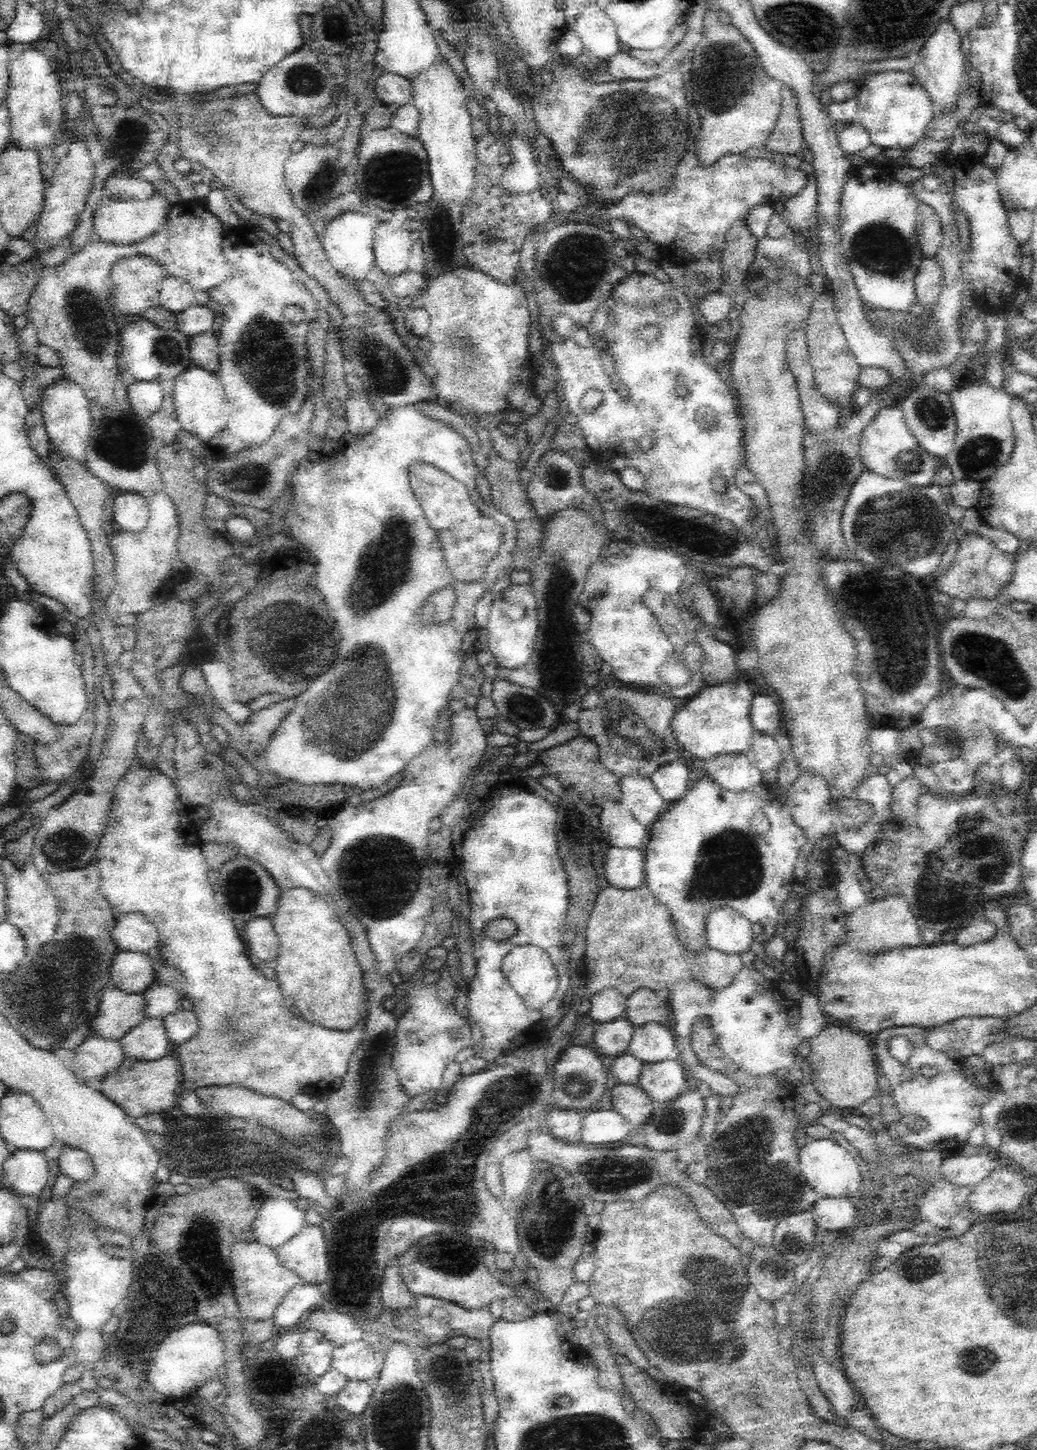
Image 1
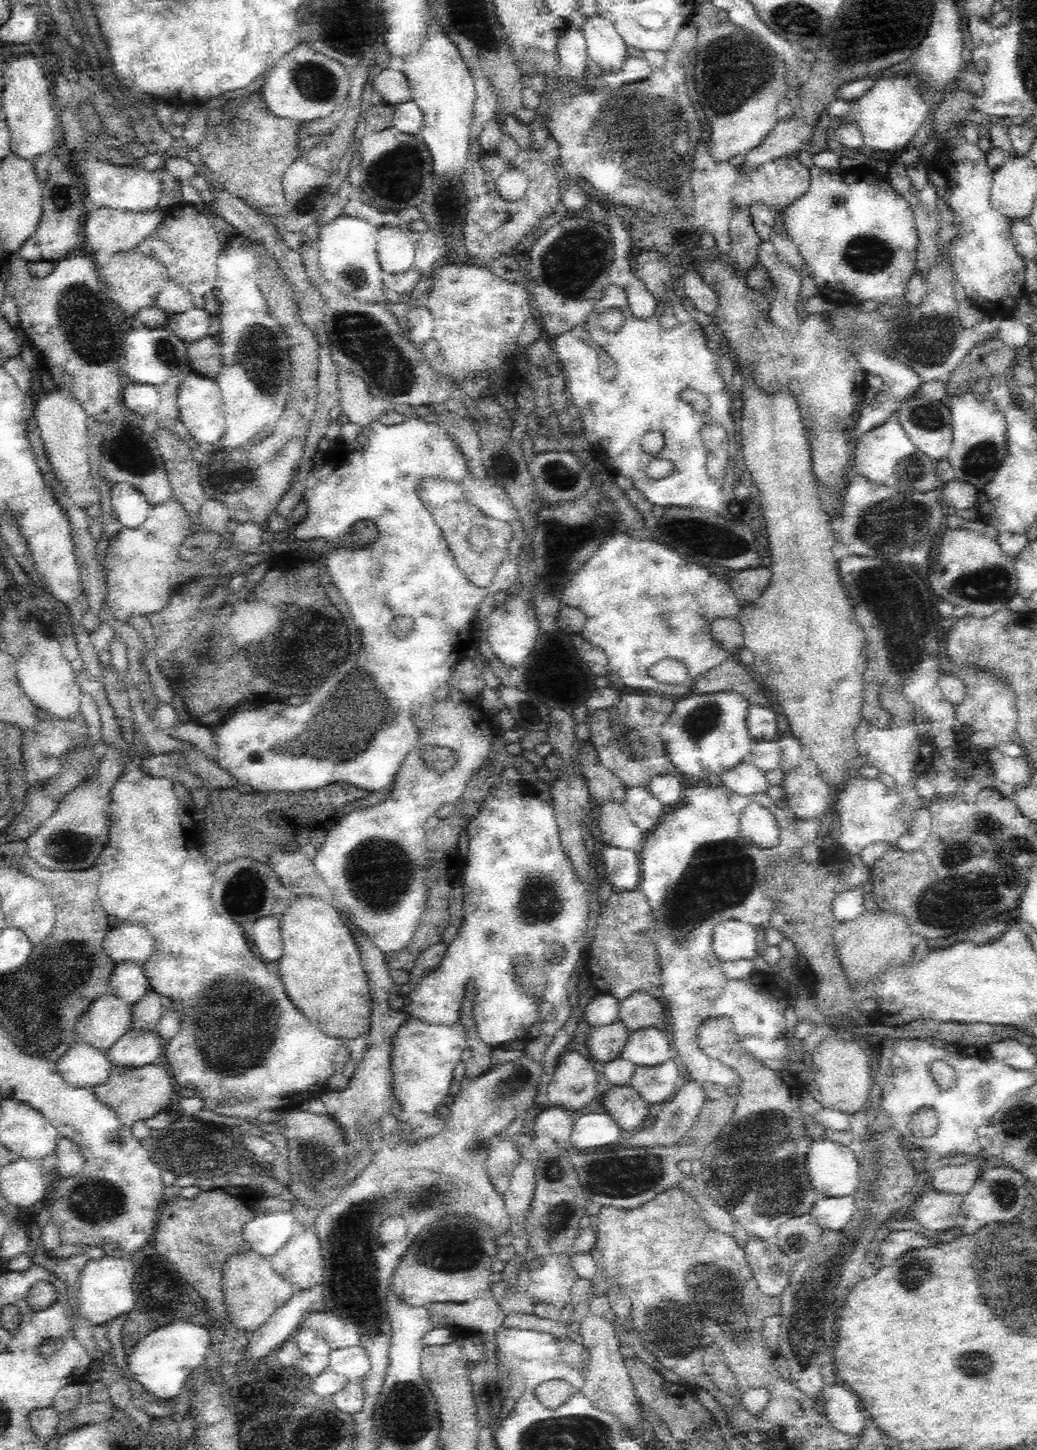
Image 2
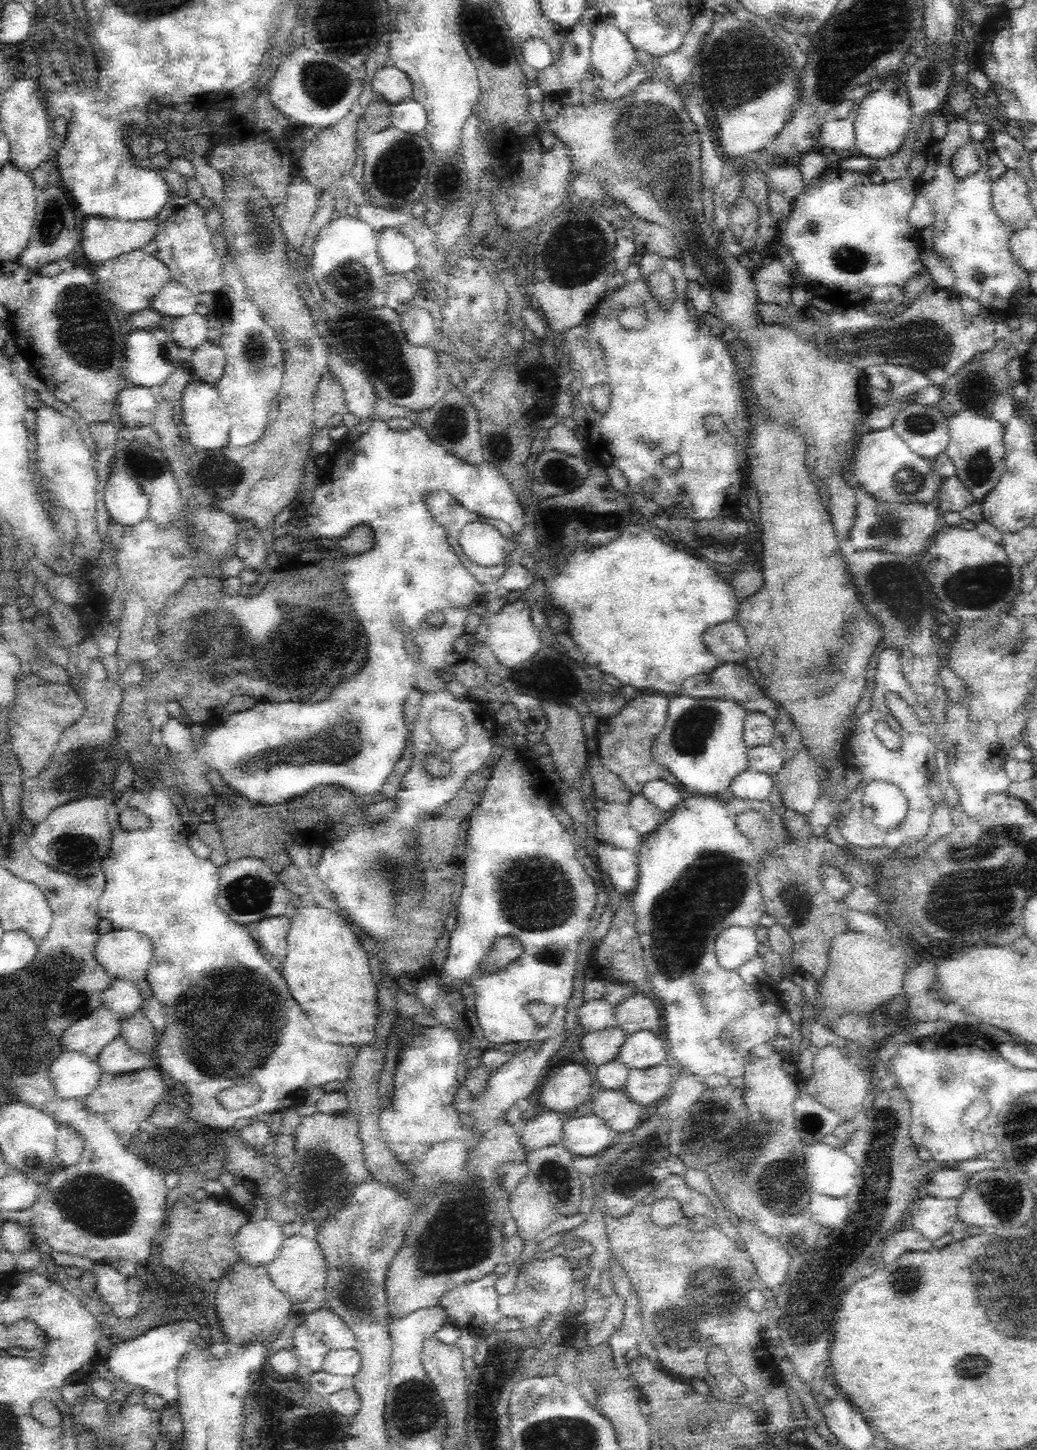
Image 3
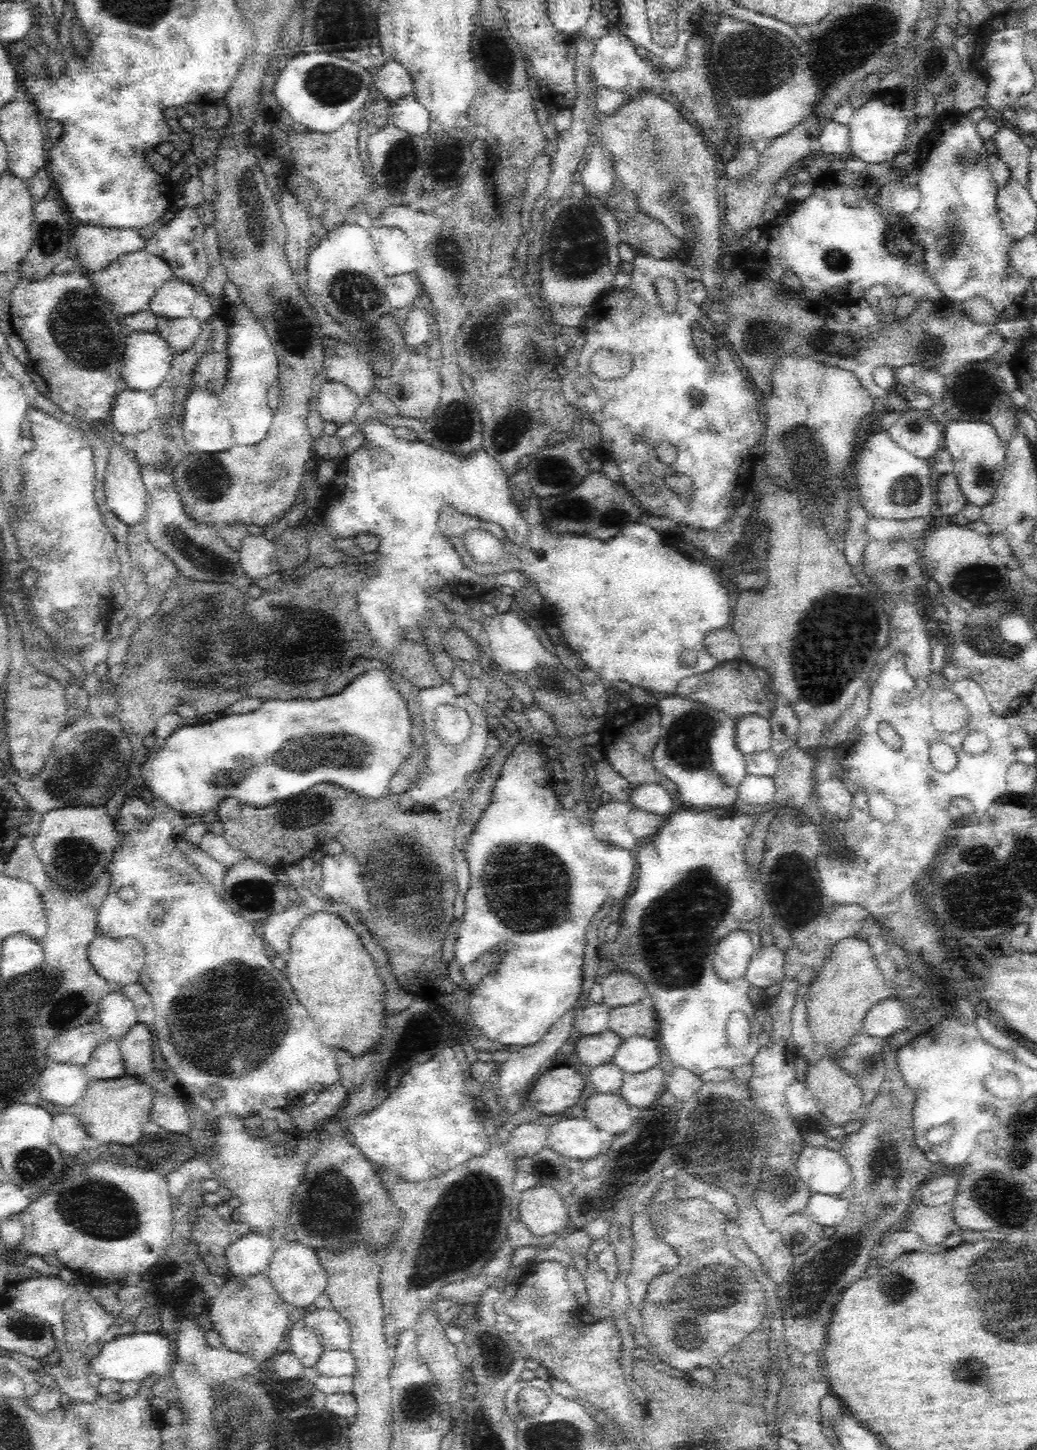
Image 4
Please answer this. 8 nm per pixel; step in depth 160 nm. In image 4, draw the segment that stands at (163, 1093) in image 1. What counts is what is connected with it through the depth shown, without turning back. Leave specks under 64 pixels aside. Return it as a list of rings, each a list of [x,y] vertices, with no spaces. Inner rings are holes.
[[[128,1073],[123,1077],[106,1081],[95,1079],[88,1084],[86,1094],[72,1105],[72,1114],[80,1119],[89,1137],[104,1144],[132,1146],[143,1136],[143,1124],[150,1121],[153,1094],[152,1082],[142,1081]]]

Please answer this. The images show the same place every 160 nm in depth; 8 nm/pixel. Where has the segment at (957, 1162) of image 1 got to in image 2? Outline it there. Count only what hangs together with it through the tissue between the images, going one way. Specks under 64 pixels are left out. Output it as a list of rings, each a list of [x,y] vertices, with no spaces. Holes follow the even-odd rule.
[[[978,1162],[962,1165],[938,1167],[932,1173],[929,1184],[932,1190],[945,1194],[966,1195],[973,1187],[980,1174]]]

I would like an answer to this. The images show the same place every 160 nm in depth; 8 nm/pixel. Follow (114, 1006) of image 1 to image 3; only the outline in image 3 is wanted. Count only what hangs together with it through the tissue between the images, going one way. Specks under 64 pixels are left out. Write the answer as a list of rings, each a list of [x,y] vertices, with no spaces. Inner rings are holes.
[[[102,1005],[80,1018],[62,1034],[62,1050],[78,1051],[94,1060],[100,1050],[120,1035],[120,1019]]]

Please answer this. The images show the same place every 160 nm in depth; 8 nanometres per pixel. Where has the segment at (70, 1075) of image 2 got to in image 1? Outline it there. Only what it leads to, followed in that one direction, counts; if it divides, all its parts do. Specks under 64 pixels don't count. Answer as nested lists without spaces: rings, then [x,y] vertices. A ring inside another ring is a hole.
[[[93,1034],[74,1050],[72,1069],[80,1078],[104,1078],[118,1068],[124,1057],[124,1049],[119,1040]]]

